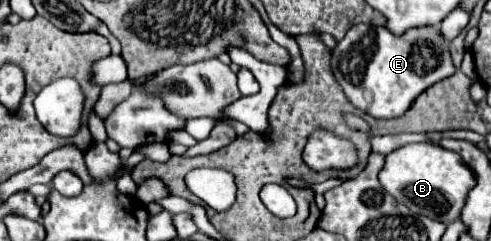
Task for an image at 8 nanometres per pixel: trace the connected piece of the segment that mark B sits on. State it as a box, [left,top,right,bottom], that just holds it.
[379,143,475,223]

